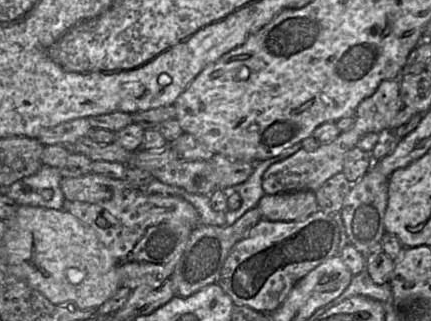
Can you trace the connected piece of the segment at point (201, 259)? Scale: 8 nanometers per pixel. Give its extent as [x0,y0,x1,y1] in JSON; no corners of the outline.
[170,207,261,297]

